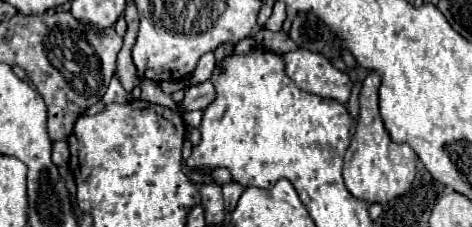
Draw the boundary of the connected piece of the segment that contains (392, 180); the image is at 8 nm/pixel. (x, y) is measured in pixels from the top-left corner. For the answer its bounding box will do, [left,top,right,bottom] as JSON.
[344,73,416,203]

